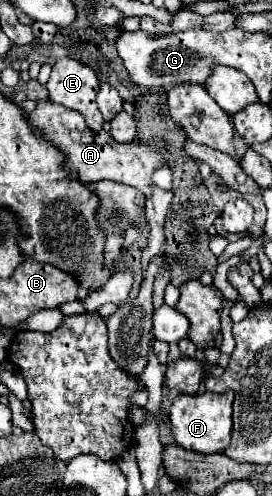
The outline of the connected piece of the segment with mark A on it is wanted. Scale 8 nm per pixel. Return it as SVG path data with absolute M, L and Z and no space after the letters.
M38 99L36 109L32 113L28 113L26 119L28 119L30 127L42 139L46 139L48 143L54 143L66 155L64 167L68 171L74 171L82 185L90 185L100 179L112 179L112 181L122 181L126 185L132 185L146 195L146 209L144 211L146 211L146 219L150 225L148 245L142 251L142 271L146 273L150 259L154 259L154 255L158 255L162 245L166 243L164 219L166 219L173 194L156 187L152 183L152 173L156 169L168 165L166 153L162 153L164 149L168 149L168 143L164 139L118 143L112 139L112 135L108 131L96 131L96 133L90 131L90 127L82 119L82 115L78 115L78 111L70 111L66 107L60 107L58 103L52 103L52 99Z

